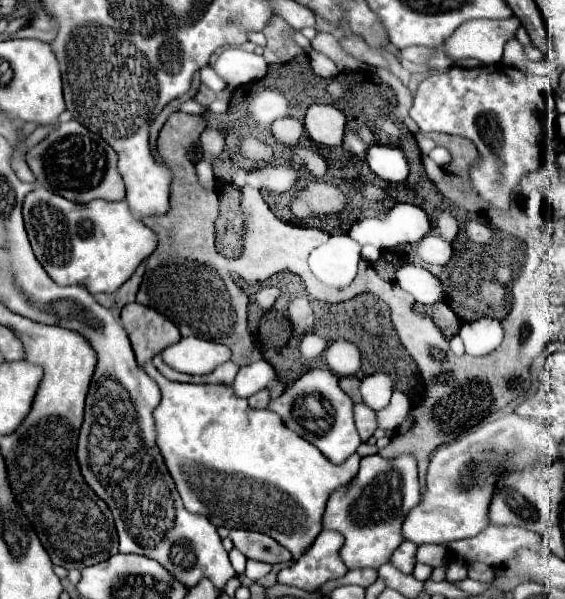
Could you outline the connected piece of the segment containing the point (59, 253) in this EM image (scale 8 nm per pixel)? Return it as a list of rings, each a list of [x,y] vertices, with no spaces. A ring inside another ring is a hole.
[[[35,188],[23,202],[25,230],[39,264],[59,286],[79,284],[91,294],[115,292],[155,250],[157,236],[129,212],[127,202],[71,202],[45,188]]]

